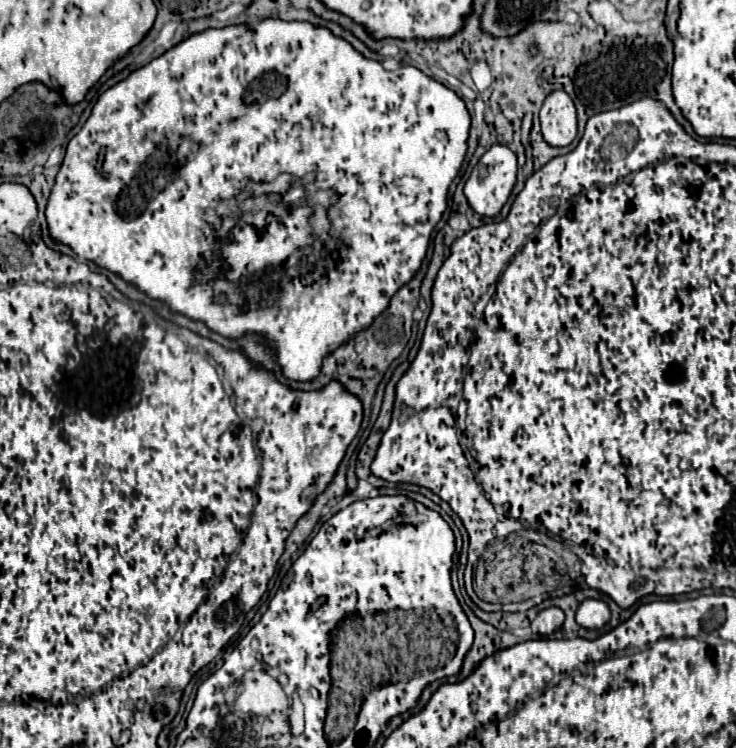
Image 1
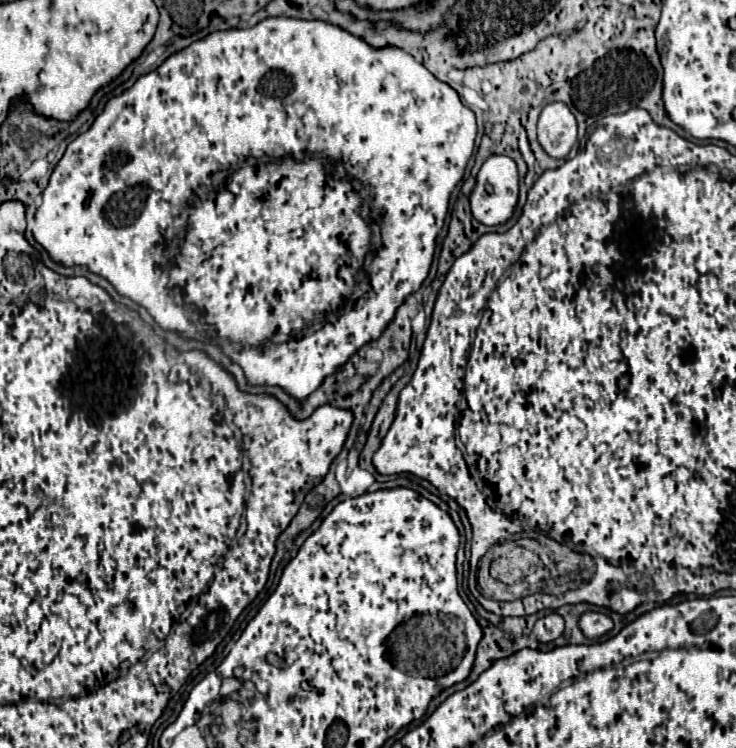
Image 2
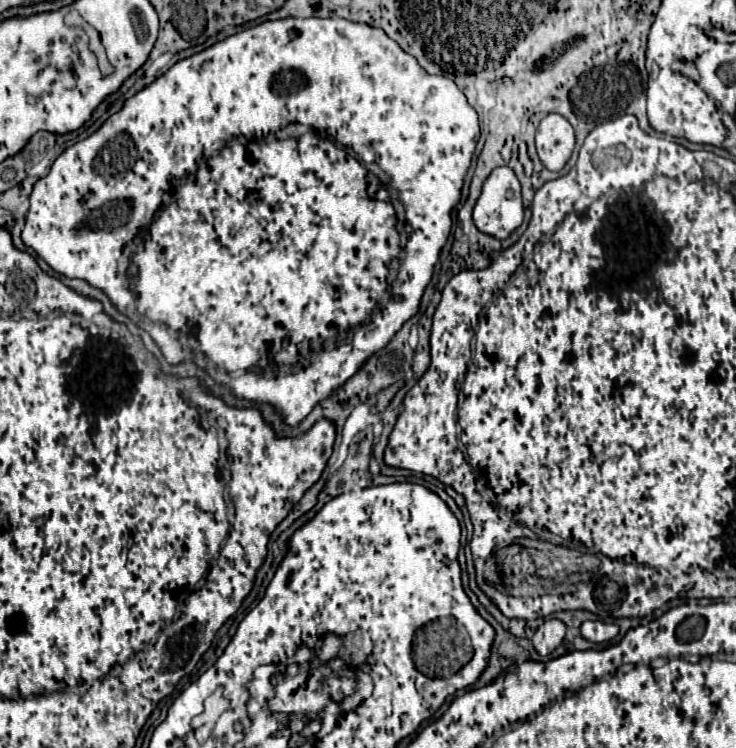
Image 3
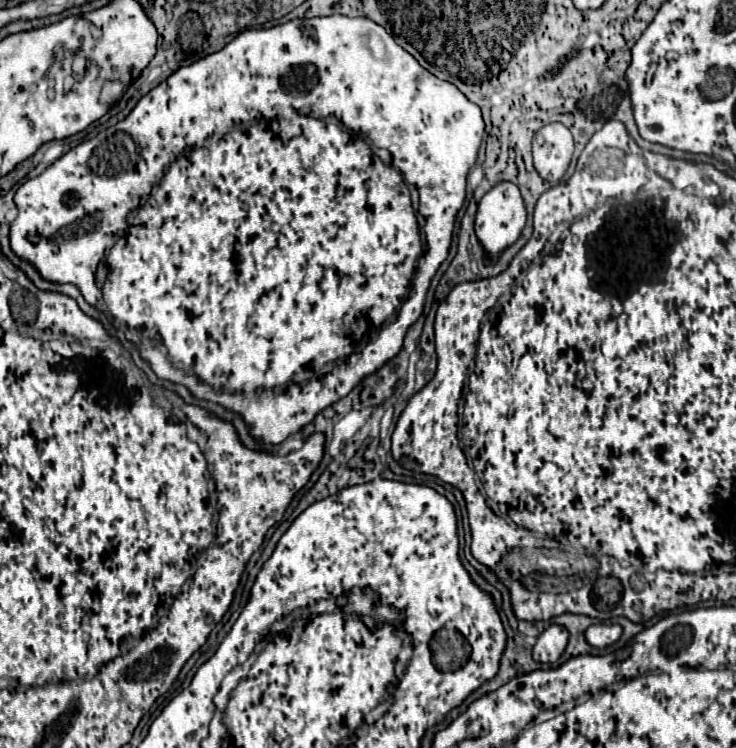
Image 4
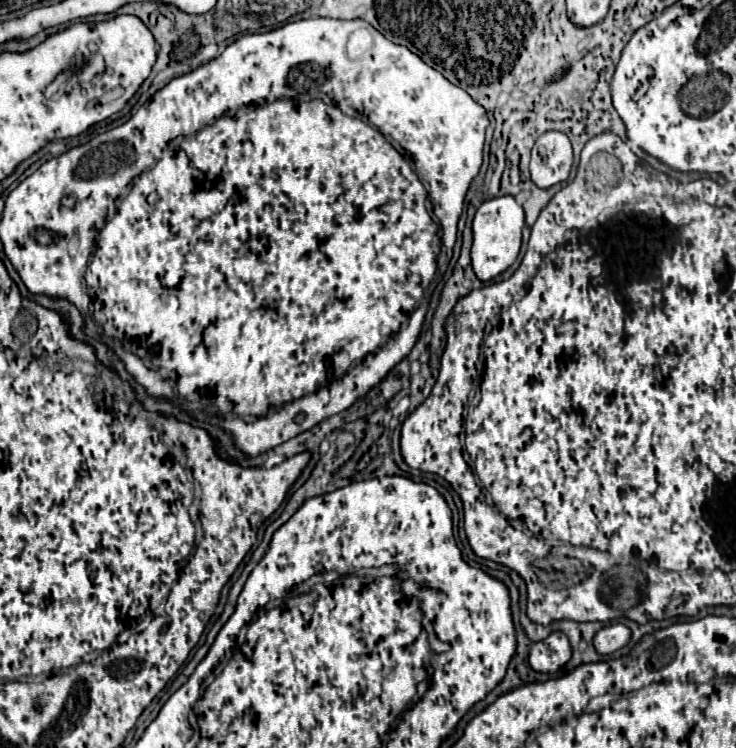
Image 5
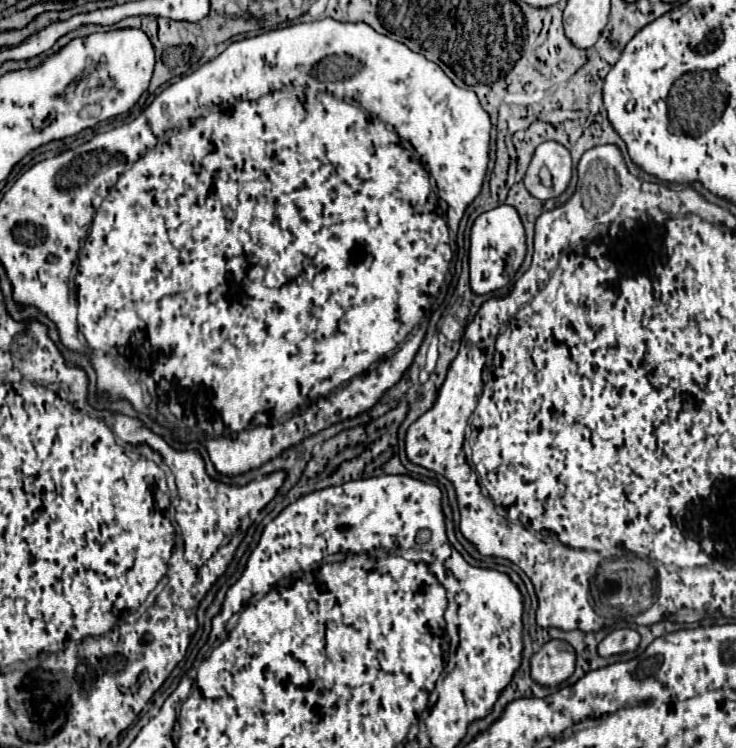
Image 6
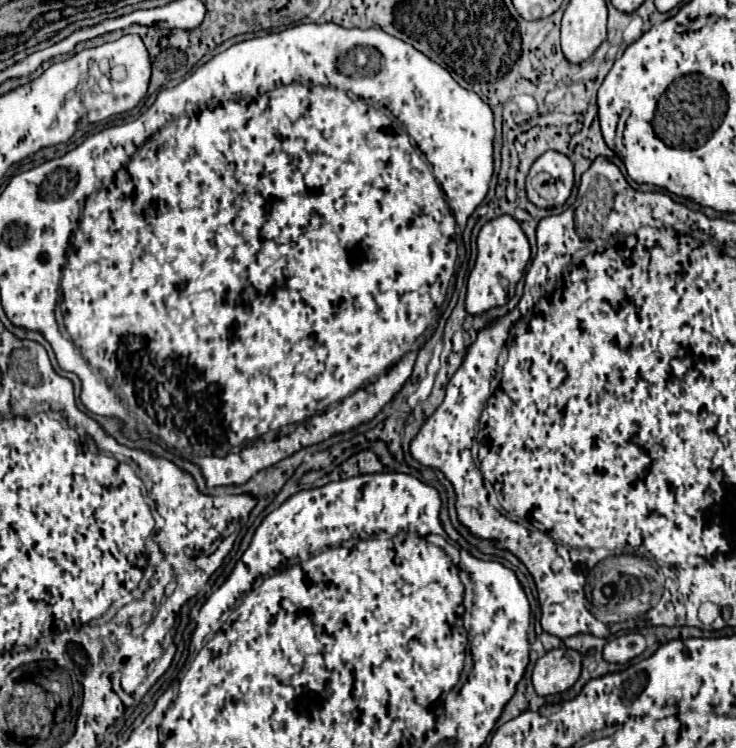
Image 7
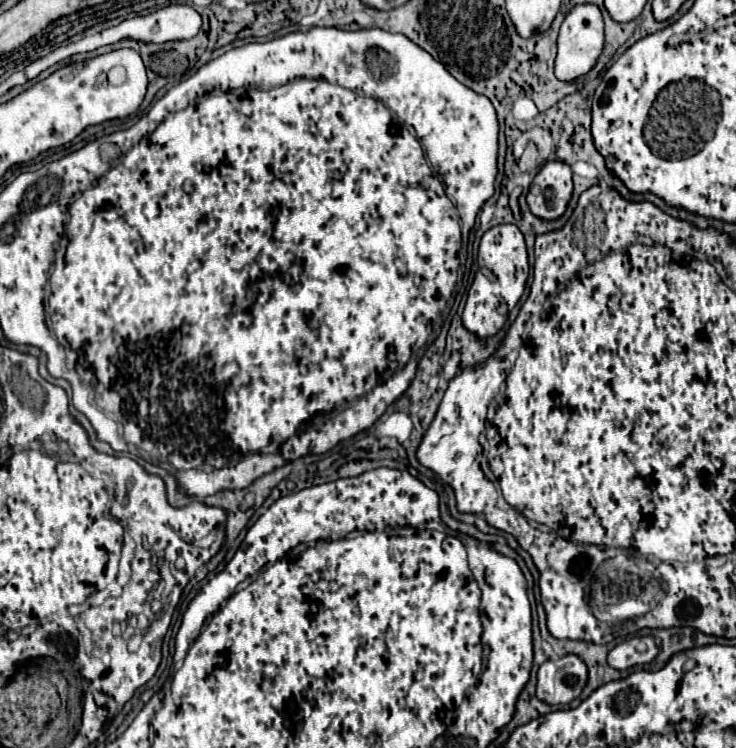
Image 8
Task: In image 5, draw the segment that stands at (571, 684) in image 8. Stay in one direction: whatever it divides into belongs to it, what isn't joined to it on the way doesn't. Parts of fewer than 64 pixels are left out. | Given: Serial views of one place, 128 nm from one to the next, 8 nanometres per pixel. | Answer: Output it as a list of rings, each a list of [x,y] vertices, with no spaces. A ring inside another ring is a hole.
[[[552,632],[546,640],[536,642],[530,650],[530,666],[536,672],[542,674],[552,674],[558,672],[572,656],[570,642],[566,634],[562,632]]]

